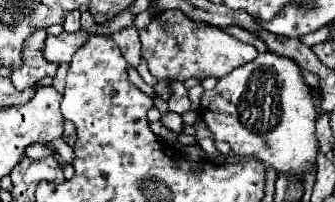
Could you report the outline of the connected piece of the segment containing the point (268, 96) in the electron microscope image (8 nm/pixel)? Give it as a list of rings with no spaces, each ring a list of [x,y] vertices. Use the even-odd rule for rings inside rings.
[[[263,52],[249,64],[239,66],[231,74],[219,78],[215,90],[201,96],[201,114],[215,140],[227,142],[237,156],[259,158],[279,174],[303,182],[307,172],[315,166],[319,154],[319,142],[315,138],[315,122],[319,116],[317,104],[319,96],[315,96],[313,88],[305,84],[303,68],[295,60],[279,56],[275,52]]]

